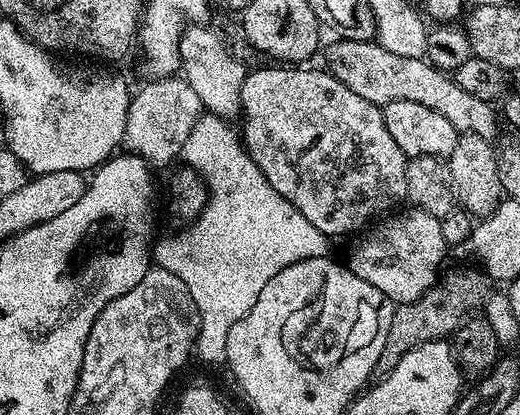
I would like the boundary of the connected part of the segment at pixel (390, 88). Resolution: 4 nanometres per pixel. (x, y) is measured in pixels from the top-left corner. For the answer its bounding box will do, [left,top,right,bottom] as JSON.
[325,40,500,139]

